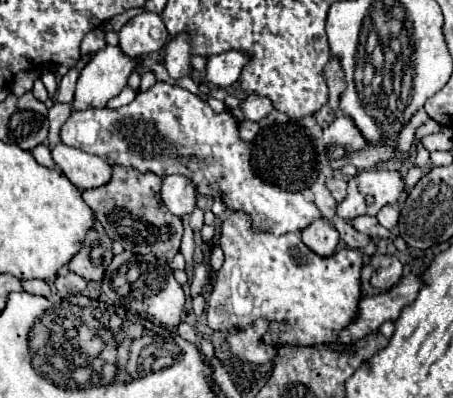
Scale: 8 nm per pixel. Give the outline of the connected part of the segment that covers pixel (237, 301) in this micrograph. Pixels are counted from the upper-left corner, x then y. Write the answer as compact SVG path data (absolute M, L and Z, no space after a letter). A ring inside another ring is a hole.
M232 212L224 218L220 226L220 246L224 250L224 264L216 272L214 290L206 310L206 322L212 330L244 330L254 320L264 318L278 324L278 330L268 330L264 334L264 344L306 344L306 346L326 346L334 352L350 352L354 344L338 342L338 334L356 320L358 302L362 298L360 268L364 250L342 248L332 256L318 256L302 240L300 234L288 232L282 236L272 236L256 232L242 212Z

